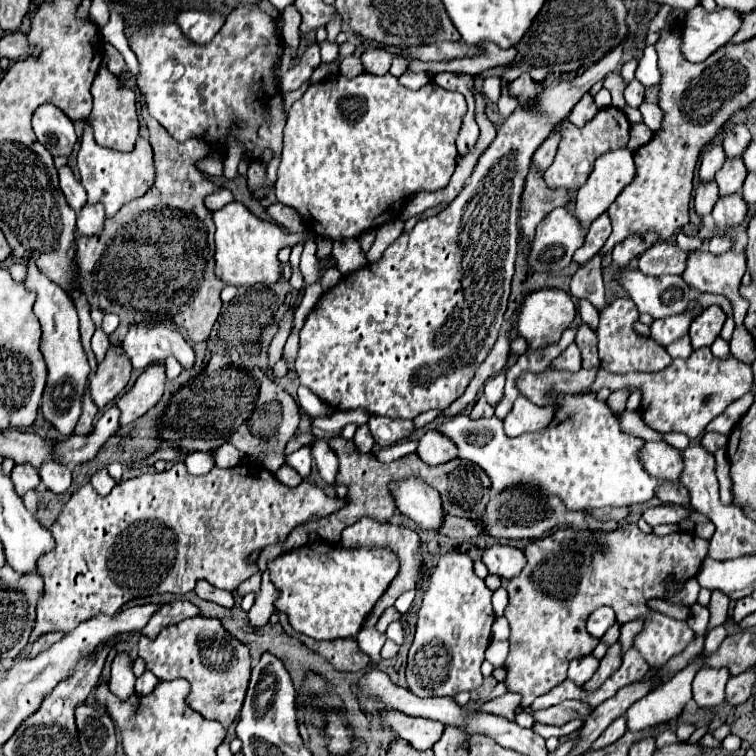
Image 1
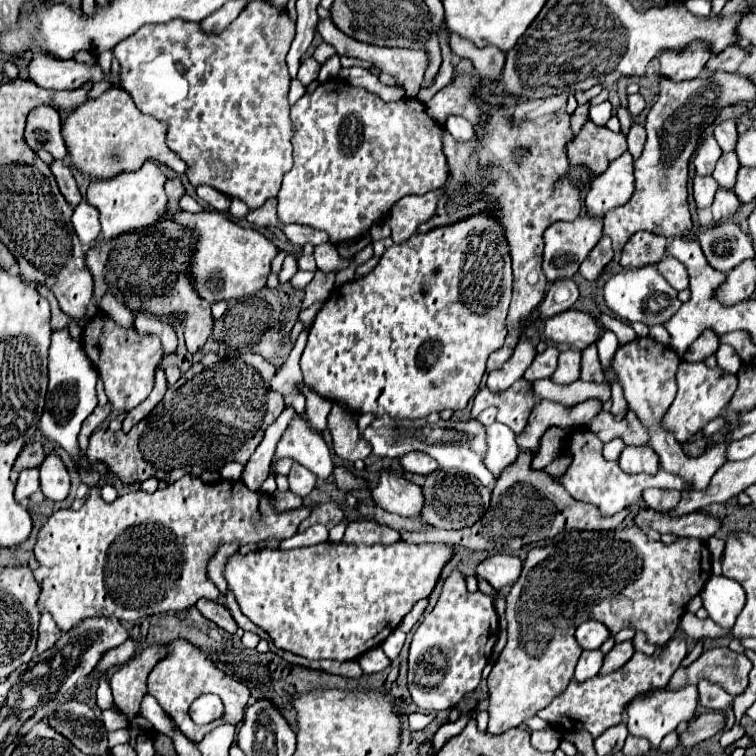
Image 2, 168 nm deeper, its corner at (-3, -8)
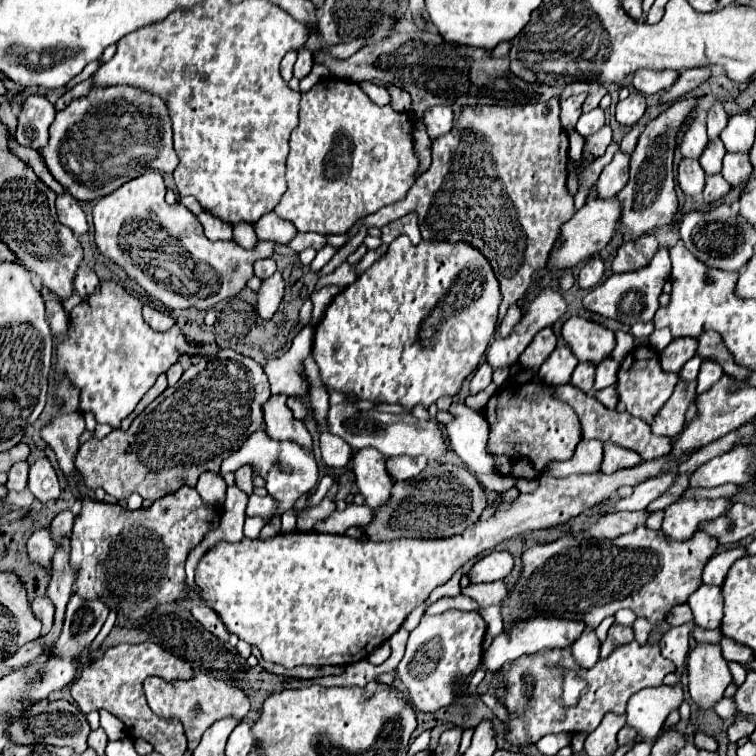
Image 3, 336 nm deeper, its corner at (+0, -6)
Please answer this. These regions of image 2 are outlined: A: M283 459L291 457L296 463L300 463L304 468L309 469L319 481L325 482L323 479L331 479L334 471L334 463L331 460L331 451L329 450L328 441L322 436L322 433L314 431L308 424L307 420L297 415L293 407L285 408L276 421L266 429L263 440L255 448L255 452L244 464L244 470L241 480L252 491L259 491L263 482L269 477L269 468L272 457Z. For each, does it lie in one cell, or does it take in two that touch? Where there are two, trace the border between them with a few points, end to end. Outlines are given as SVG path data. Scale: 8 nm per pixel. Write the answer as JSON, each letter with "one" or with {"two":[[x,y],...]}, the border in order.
{"A":{"two":[[298,416],[288,425],[278,440],[273,452],[274,455]]}}

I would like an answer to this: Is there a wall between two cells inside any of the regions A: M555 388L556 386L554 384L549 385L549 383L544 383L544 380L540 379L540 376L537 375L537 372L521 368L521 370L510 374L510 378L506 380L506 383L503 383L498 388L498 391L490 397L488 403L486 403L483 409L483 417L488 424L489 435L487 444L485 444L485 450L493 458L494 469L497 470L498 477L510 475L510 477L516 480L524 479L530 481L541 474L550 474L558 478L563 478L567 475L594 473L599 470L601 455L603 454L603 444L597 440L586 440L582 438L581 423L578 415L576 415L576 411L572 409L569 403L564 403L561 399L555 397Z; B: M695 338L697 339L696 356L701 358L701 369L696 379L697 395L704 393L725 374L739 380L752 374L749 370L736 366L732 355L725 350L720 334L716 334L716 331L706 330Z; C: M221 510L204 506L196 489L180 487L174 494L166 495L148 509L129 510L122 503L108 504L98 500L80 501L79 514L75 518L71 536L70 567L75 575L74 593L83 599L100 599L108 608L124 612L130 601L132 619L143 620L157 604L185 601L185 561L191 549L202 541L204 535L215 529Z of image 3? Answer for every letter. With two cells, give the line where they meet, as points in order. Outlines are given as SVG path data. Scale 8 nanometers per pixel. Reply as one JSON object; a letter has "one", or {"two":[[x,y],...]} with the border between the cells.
{"A":{"two":[[582,438],[575,446],[574,453],[569,458],[565,461],[554,461],[543,473]]},"B":{"two":[[701,362],[713,360],[725,373]]},"C":"one"}

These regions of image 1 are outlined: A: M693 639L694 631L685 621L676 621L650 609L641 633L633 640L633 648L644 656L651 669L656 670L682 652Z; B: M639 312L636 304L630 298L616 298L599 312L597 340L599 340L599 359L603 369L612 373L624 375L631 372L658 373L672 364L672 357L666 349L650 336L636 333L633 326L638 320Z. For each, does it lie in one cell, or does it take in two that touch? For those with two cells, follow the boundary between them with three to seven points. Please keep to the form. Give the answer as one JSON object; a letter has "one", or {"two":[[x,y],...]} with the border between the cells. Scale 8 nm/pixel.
{"A":"one","B":"one"}

